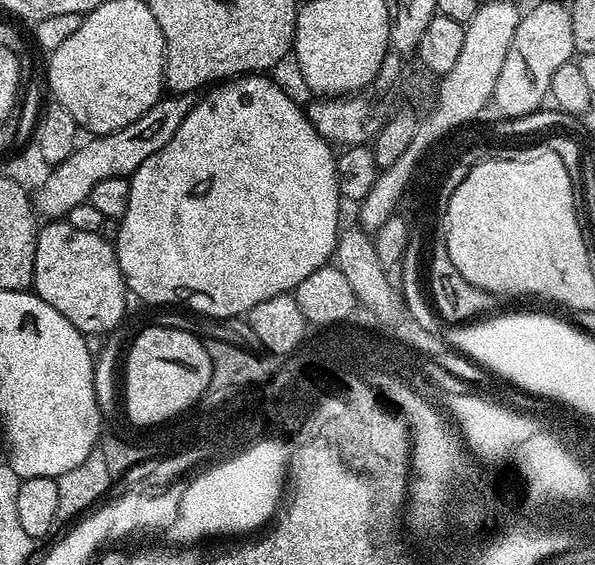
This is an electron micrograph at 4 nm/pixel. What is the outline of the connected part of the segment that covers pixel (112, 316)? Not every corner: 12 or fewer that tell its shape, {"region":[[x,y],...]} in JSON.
{"region":[[53,219],[32,288],[79,332],[120,324],[130,293],[111,239]]}

